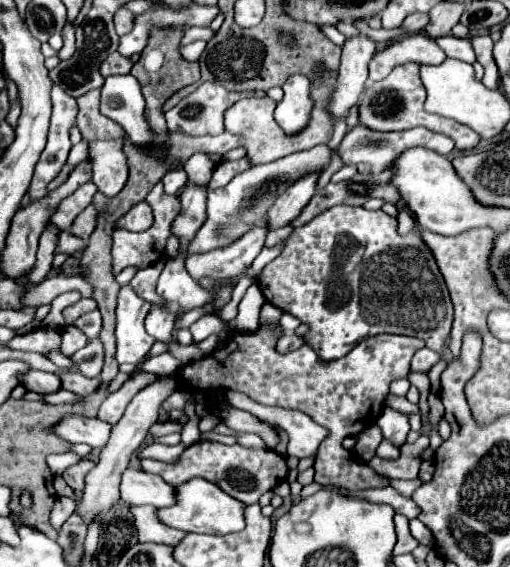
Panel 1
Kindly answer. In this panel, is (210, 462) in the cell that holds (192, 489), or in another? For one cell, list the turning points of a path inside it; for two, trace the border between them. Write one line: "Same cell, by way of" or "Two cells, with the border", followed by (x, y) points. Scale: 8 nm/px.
Two cells, with the border (174, 487), (187, 482), (191, 478), (201, 477), (209, 482), (213, 482), (223, 492), (232, 496), (235, 500), (244, 503), (244, 505)

